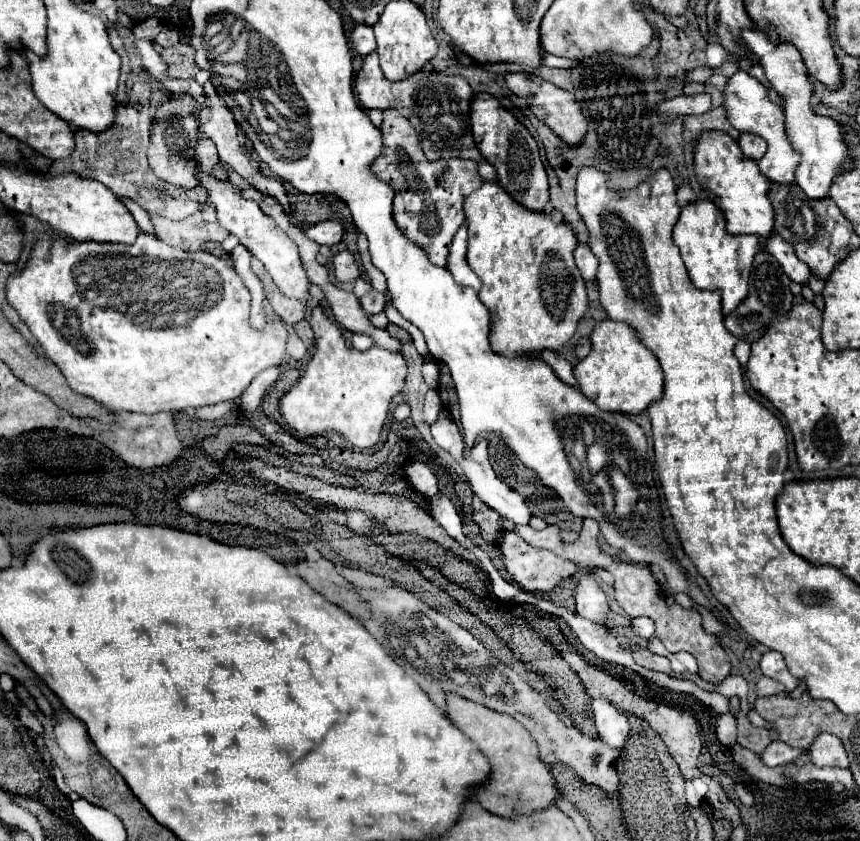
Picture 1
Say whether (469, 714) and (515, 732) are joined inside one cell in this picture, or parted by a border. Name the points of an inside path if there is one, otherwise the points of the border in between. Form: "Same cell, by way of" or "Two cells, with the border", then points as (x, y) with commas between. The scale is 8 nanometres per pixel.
Same cell, by way of (492, 719)

